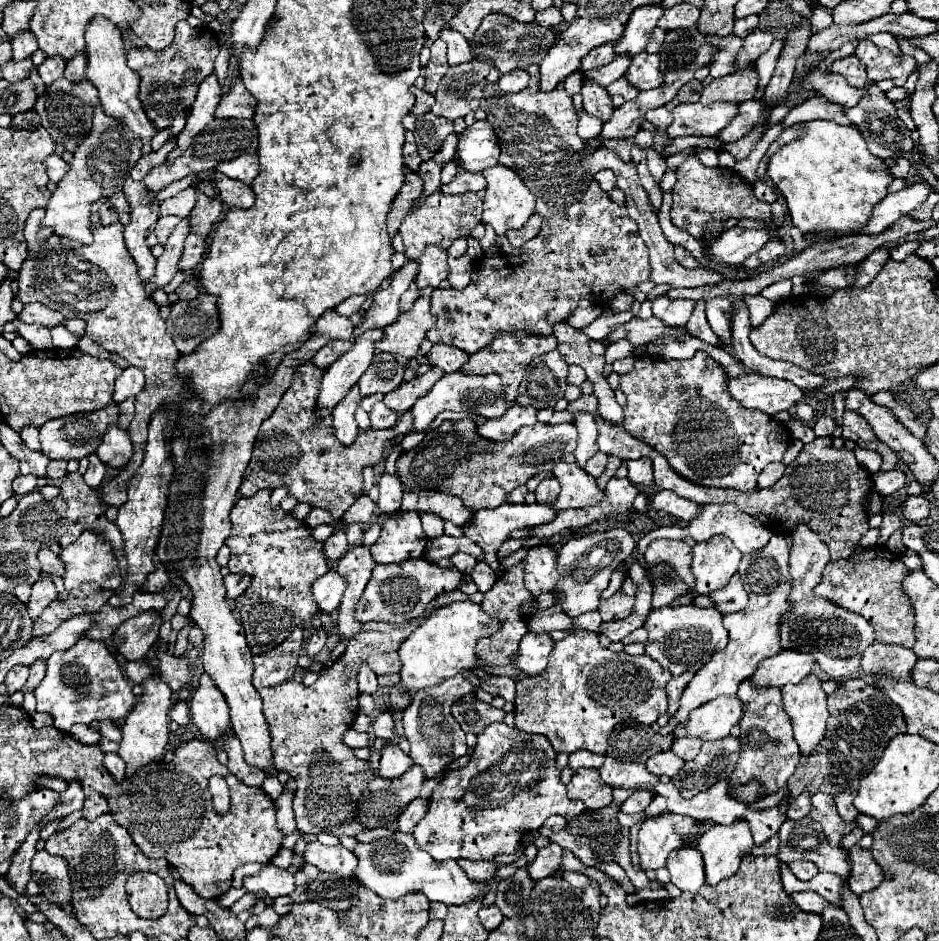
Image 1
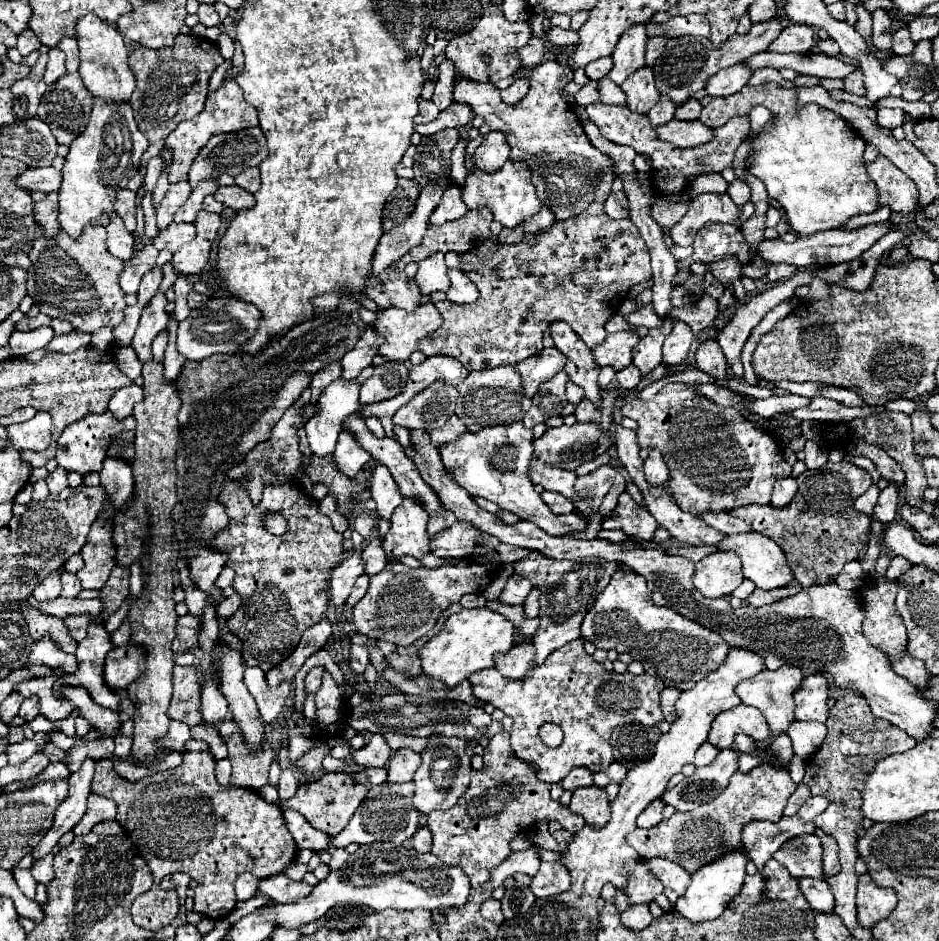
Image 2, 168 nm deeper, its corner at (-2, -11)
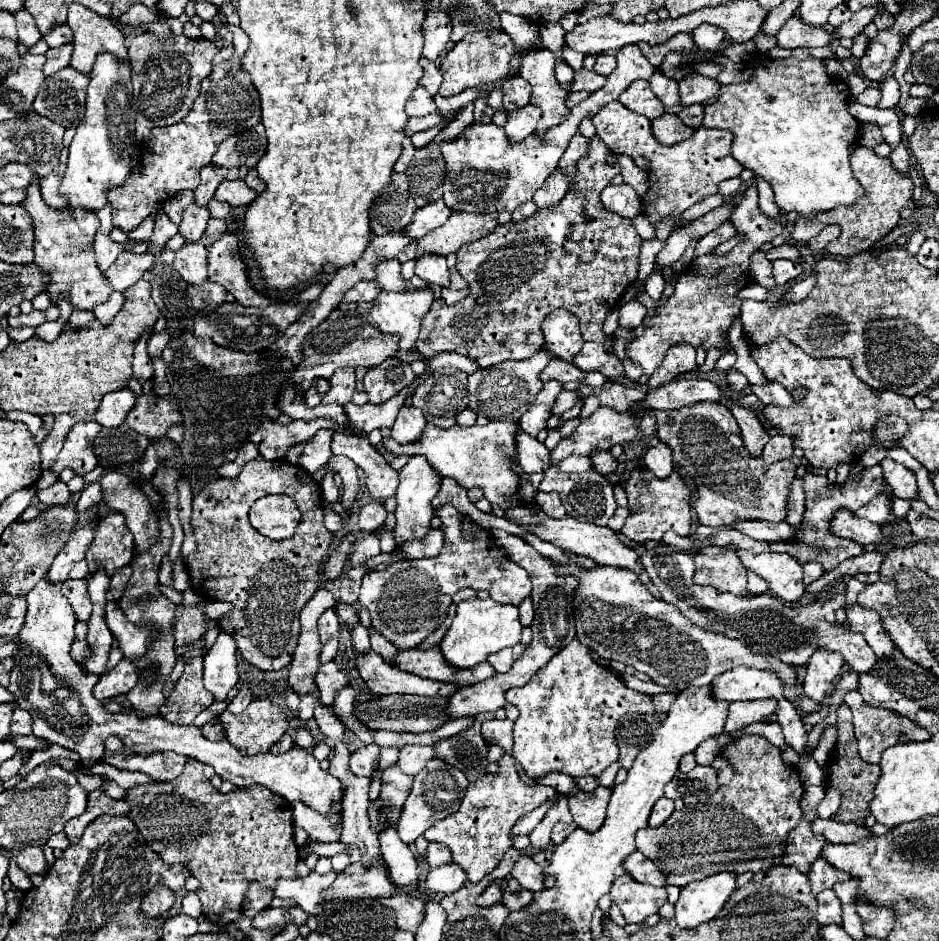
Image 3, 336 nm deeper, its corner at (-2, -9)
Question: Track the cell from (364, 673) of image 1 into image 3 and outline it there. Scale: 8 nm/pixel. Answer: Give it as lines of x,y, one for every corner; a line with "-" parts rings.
338,601
336,611
338,611
338,617
342,619
342,623
346,623
348,631
352,633
352,631
354,631
354,627
356,627
356,623
358,623
358,613
356,613
356,609
354,609
352,605
346,605
346,603

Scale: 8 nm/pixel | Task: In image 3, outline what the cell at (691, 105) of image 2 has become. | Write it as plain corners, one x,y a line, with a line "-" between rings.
688,105
688,107
684,107
680,113
678,113
678,117
682,119
682,123
686,123
688,127
700,127
702,125
702,117
704,117
704,107
702,105

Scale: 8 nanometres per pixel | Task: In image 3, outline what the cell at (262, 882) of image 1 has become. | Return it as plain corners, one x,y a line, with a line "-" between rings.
312,871
304,879
278,879
274,895
280,899
296,901
310,915
318,915
320,913
320,891
330,887
334,879
336,879
336,871
330,871
326,875
318,875

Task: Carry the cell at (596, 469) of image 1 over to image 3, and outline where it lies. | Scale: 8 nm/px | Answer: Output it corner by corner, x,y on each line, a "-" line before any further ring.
552,465
544,473
544,479
540,483
540,491
556,491
562,499
562,505
566,507
566,513
578,521
606,525
616,509
612,483
608,483
608,479
602,473
598,473
596,469
586,471
586,473
562,473
556,465

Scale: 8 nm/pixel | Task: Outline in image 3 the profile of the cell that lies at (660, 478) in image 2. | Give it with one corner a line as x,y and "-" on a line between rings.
658,443
656,447
650,447
644,455
644,465
658,477
658,479
666,479
672,471
672,451
666,443

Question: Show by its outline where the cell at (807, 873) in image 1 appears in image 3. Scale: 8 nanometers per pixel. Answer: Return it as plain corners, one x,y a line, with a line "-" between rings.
832,889
822,891
818,897
818,923
820,925
830,925
842,923
842,909
840,909
840,899

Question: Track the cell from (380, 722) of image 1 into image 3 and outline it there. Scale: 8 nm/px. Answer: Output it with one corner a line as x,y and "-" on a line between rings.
364,745
356,749
350,755
350,769
358,777
372,777
372,771
378,763
380,757
380,747
378,745

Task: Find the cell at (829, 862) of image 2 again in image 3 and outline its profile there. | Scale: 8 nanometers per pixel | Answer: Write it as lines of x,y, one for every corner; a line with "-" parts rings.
818,857
812,863
812,869
808,873
808,879
810,879
810,885
812,885
812,893
818,895
820,891
832,887
834,883
850,879
850,875
846,871
840,871
840,869
832,867
824,857

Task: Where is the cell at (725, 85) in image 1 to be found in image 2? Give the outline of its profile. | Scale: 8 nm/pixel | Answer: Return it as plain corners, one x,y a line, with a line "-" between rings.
764,83
758,87
752,85
744,85
738,93
730,95
730,97
714,97
700,115
700,121
710,127
722,127
730,117
740,117
740,115
750,115
750,109
756,105
764,105
772,111
770,121
764,125
764,129
760,133
748,133
746,139
752,143
748,159
746,159
746,169
758,177
764,185
766,191
770,195
770,199
778,201
788,217
790,227
800,235
814,235
818,231
828,231
828,229
840,229
844,227
844,223
854,217
854,215
862,215
862,213
872,213
878,209
878,193
876,193
876,185
872,185
872,181
866,175
864,169
864,149
866,149
866,141
860,137
860,133
856,133
856,129
850,127
848,121
844,121
838,113
814,105
814,103
806,103
806,105
798,105
798,97
796,91
786,91
776,83

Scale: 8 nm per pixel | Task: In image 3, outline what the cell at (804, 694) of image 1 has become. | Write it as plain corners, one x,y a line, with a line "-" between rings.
816,651
812,655
812,661
808,661
806,665
806,677
802,685
804,695
814,703
824,703
834,679
842,673
842,669
842,655
830,651

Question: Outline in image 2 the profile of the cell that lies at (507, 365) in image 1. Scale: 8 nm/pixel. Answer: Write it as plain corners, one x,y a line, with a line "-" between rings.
556,347
542,349
542,353
538,353
536,357
522,361
516,369
520,369
524,377
524,393
528,393
528,397
534,397
544,381
548,381
550,377
564,369
564,363
566,357

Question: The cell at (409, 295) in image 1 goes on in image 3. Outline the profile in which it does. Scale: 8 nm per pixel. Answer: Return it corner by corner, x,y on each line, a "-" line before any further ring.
388,259
388,261
376,265
376,273
378,273
376,281
382,291
406,291
408,289
406,281
402,279
400,269
402,269
402,265
396,259

